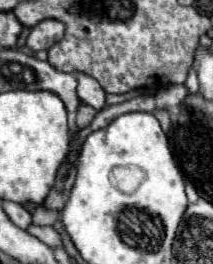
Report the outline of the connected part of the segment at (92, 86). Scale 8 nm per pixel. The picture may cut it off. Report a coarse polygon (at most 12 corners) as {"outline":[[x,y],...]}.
{"outline":[[77,73],[77,95],[101,111],[105,91],[93,77]]}

